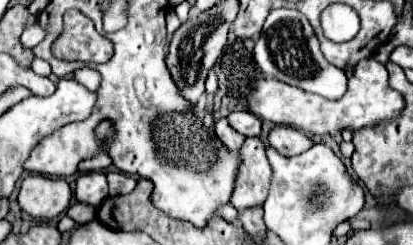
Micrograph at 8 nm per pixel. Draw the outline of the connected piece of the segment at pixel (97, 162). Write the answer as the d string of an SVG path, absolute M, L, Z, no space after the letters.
M100 150L96 156L92 156L92 158L88 158L88 160L82 160L80 164L78 164L78 170L80 172L90 172L90 170L106 170L108 166L112 166L112 158L108 156L108 152L106 150Z

